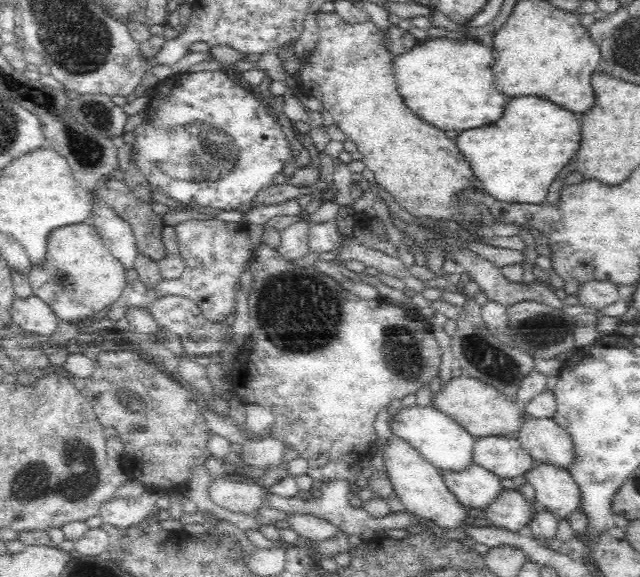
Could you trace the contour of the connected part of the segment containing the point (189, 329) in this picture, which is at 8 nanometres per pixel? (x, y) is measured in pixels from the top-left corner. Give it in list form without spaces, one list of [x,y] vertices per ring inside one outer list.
[[[164,296],[145,307],[145,310],[153,317],[154,322],[157,322],[159,328],[164,328],[164,330],[169,330],[169,332],[180,336],[180,342],[191,358],[210,356],[214,352],[219,353],[224,348],[227,339],[230,338],[231,327],[226,324],[226,321],[220,322],[220,324],[207,322],[201,315],[200,309],[189,298]]]

